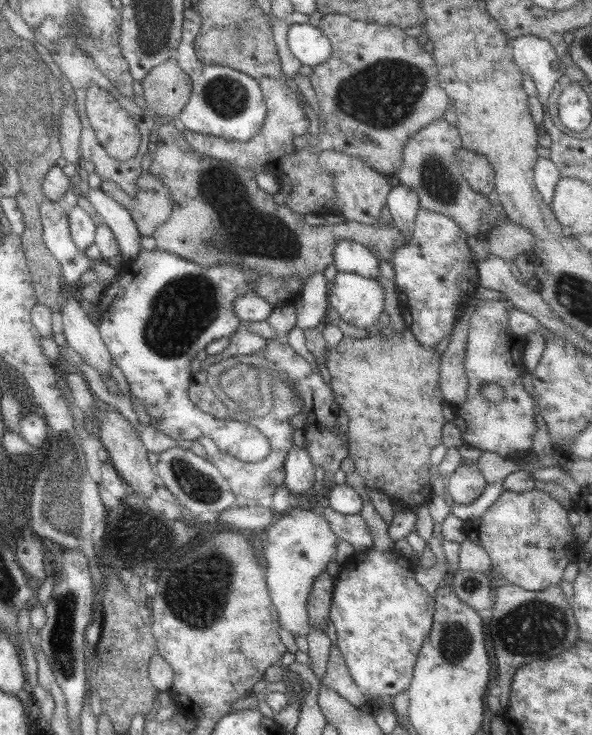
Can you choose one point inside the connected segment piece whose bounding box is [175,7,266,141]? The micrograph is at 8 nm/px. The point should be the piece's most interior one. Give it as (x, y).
(223, 102)

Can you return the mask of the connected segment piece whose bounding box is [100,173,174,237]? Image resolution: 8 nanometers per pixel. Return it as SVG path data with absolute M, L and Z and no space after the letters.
M151 173L140 174L136 187L137 192L131 198L115 182L100 180L100 189L129 211L139 235L151 237L173 210L172 194L161 179Z

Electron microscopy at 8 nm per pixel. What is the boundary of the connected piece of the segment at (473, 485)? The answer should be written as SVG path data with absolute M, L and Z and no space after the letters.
M460 464L445 481L445 498L448 502L465 505L475 500L485 488L486 482L477 465Z

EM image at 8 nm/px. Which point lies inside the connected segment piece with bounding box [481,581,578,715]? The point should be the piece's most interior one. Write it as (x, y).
(525, 625)

